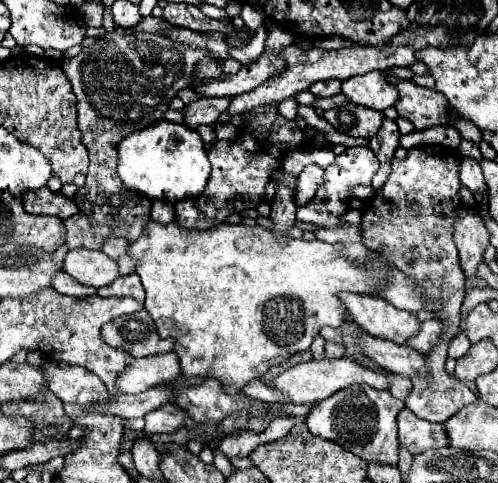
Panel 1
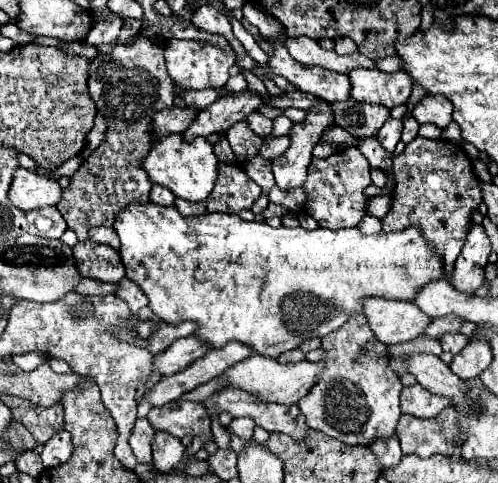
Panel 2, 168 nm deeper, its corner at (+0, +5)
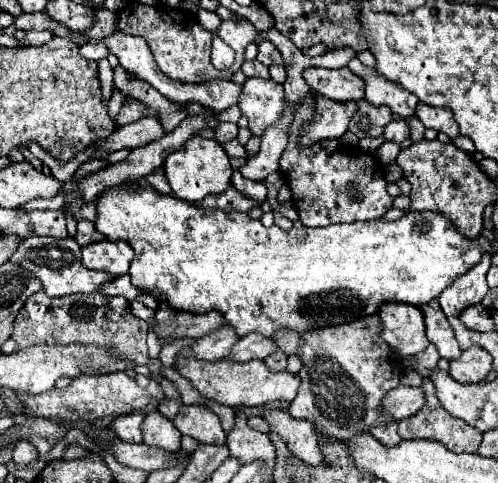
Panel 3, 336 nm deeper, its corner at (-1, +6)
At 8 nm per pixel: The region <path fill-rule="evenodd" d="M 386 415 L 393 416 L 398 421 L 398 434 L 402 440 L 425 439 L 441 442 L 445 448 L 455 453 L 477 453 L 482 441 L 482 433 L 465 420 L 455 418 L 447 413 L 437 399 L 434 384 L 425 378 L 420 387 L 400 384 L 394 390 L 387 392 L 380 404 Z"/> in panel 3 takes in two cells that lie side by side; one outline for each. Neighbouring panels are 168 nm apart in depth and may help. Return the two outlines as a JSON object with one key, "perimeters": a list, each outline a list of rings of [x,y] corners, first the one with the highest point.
{"perimeters":[[[[425,378],[420,386],[425,394],[425,406],[419,413],[414,414],[411,418],[404,418],[398,421],[398,434],[402,440],[425,439],[441,442],[445,448],[455,453],[477,453],[482,441],[482,433],[474,426],[467,424],[465,420],[455,418],[447,413],[447,410],[441,406],[437,399],[434,384],[429,378]]],[[[400,384],[387,392],[380,408],[386,415],[393,416],[394,421],[399,421],[419,413],[425,402],[424,390],[420,387]]]]}

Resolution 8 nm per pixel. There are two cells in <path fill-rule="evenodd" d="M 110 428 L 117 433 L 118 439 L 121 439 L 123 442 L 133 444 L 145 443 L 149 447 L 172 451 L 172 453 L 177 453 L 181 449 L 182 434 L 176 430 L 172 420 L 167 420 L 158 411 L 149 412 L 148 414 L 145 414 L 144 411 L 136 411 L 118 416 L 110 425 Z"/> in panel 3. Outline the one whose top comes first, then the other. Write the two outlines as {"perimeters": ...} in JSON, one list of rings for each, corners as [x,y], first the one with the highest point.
{"perimeters":[[[[136,411],[126,415],[118,416],[110,425],[116,432],[118,439],[123,442],[141,444],[143,443],[142,422],[145,421],[144,411]]],[[[149,412],[142,422],[143,443],[149,447],[160,448],[177,453],[181,449],[181,436],[172,420],[161,416],[160,412]]]]}

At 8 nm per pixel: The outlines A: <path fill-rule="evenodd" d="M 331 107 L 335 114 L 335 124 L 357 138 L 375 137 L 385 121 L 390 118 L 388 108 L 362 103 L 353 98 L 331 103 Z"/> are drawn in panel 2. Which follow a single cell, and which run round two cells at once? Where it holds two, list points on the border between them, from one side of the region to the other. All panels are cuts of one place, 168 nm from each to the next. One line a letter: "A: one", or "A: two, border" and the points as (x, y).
A: one

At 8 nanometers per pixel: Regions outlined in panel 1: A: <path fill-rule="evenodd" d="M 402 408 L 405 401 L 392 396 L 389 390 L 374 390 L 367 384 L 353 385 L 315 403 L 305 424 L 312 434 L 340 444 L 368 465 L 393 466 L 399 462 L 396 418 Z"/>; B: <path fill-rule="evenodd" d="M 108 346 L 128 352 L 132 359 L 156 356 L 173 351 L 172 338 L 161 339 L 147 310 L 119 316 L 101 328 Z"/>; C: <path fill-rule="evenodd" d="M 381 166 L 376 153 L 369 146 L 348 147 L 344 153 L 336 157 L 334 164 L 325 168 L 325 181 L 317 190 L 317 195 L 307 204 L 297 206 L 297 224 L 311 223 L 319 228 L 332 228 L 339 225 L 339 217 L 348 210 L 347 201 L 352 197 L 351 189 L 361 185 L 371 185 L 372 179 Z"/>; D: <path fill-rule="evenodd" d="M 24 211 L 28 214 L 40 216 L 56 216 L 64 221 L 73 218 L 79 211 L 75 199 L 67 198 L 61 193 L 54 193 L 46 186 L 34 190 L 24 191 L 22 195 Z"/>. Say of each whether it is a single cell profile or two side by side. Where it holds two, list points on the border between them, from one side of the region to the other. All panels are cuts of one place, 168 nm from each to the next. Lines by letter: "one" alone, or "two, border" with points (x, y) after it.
A: one
B: one
C: one
D: one

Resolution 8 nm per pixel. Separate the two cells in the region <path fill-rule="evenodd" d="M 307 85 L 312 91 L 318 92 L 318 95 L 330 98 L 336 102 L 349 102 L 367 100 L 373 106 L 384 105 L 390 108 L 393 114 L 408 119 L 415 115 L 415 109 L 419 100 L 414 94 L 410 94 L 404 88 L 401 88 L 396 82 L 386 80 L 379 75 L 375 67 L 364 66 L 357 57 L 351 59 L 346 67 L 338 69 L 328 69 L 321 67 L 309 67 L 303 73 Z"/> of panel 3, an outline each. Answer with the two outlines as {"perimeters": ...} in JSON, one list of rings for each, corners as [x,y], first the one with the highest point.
{"perimeters":[[[[355,57],[347,63],[346,68],[364,80],[364,100],[367,100],[373,106],[387,106],[393,114],[398,114],[403,119],[408,119],[412,115],[415,115],[415,109],[419,103],[417,96],[410,94],[410,92],[401,88],[396,82],[386,80],[378,74],[375,67],[364,66]]],[[[309,67],[303,75],[312,91],[330,100],[357,102],[364,99],[364,80],[346,67],[338,69]]]]}

